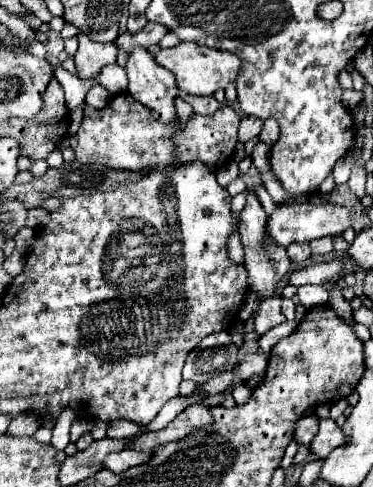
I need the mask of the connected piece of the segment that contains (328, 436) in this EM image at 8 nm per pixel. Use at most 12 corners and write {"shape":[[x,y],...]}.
{"shape":[[321,419],[311,453],[325,459],[345,445],[343,429],[333,419]]}

